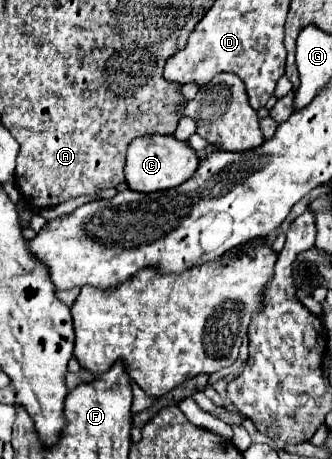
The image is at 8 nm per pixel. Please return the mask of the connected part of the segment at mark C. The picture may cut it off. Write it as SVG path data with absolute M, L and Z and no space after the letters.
M141 136L135 138L127 148L127 162L125 162L125 182L129 190L135 192L157 192L157 190L169 190L185 180L189 180L197 170L199 158L195 156L193 148L187 142L179 142L173 138L161 138L161 136Z

